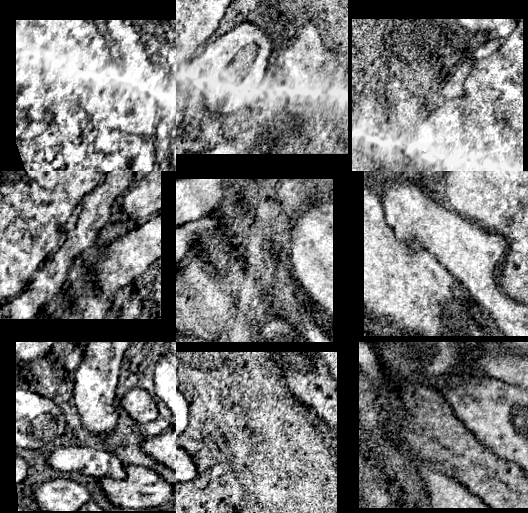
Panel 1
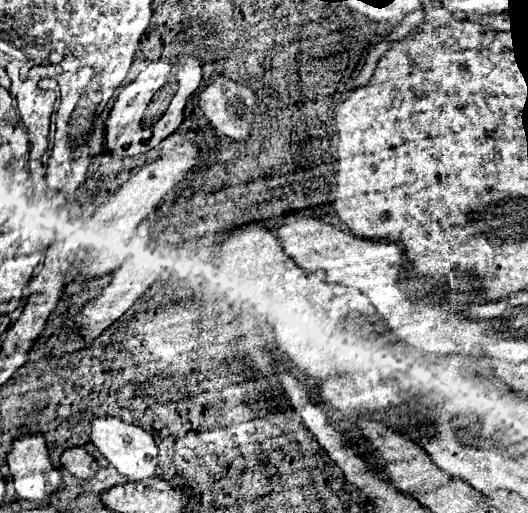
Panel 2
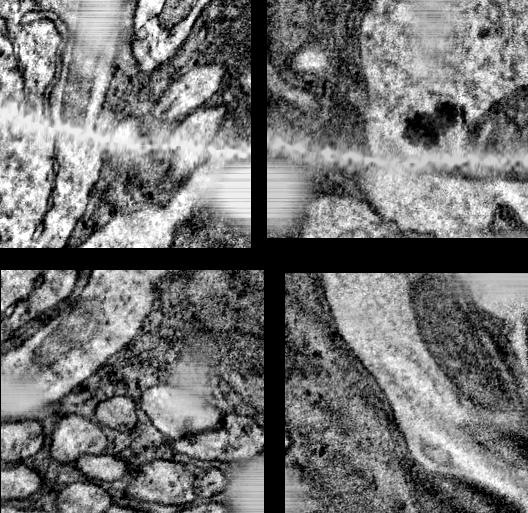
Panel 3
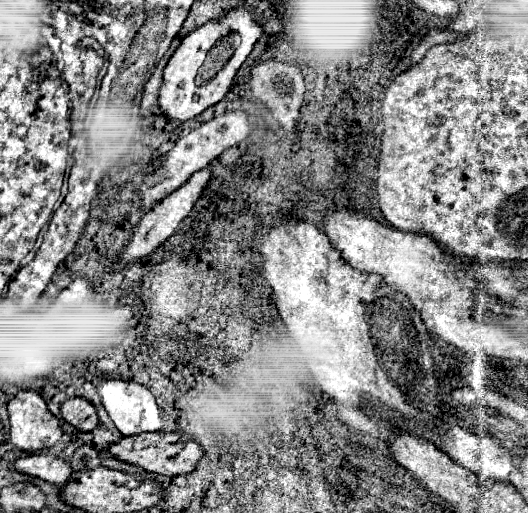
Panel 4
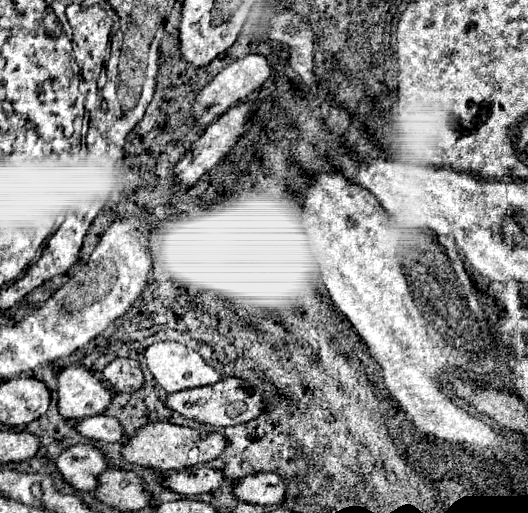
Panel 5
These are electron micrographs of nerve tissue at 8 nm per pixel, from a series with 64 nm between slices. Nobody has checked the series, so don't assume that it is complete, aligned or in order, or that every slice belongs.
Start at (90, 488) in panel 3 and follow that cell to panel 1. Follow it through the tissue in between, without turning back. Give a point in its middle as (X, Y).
(62, 497)

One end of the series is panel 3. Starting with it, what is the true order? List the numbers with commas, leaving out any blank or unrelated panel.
3, 5, 4, 2, 1

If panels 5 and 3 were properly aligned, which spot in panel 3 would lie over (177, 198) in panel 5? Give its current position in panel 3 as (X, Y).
(150, 216)

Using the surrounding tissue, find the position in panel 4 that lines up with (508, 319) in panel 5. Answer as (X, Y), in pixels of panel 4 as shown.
(471, 394)

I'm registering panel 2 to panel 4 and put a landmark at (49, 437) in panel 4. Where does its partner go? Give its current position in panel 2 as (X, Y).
(56, 488)

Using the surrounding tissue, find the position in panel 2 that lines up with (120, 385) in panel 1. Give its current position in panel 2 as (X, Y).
(50, 444)

